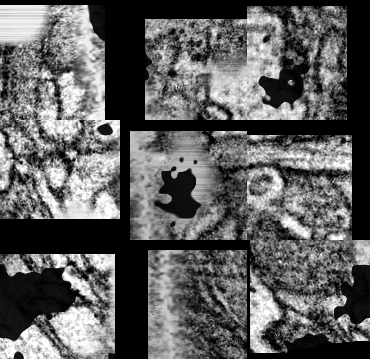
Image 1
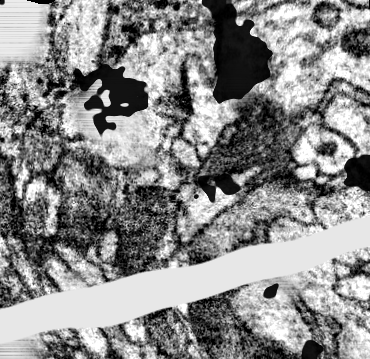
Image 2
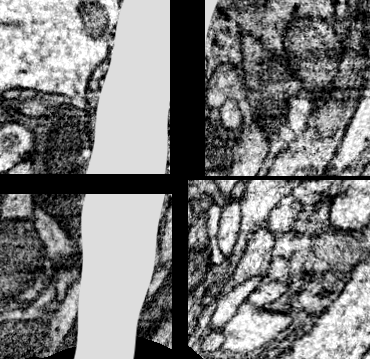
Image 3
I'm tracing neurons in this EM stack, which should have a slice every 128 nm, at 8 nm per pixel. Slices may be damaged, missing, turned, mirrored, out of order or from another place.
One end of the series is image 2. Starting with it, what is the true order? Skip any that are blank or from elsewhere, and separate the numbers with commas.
2, 3, 1

